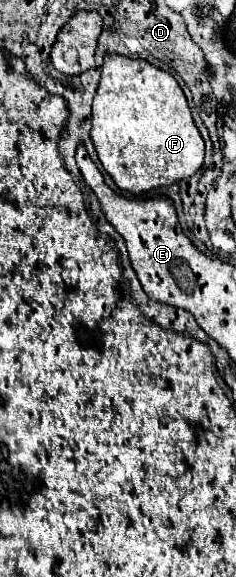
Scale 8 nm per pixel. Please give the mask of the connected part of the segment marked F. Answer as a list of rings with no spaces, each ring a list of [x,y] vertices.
[[[106,54],[102,64],[102,78],[92,104],[92,142],[106,172],[114,178],[116,186],[142,194],[152,188],[170,186],[184,178],[194,176],[204,164],[204,140],[192,120],[188,100],[180,84],[164,70],[148,64],[140,58],[128,58],[122,54]]]

